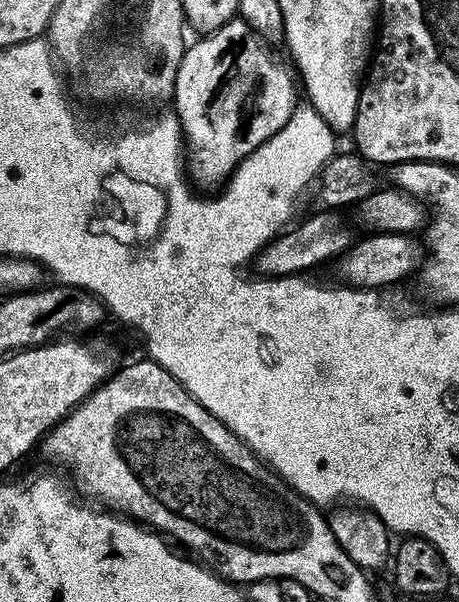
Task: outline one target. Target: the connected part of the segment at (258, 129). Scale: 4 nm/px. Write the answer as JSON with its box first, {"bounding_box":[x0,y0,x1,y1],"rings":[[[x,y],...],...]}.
{"bounding_box":[174,18,298,186],"rings":[[[233,18],[220,28],[200,37],[201,40],[196,40],[193,44],[191,41],[185,47],[184,57],[178,66],[174,115],[180,120],[184,133],[186,168],[191,179],[197,185],[220,186],[236,171],[236,165],[241,164],[254,149],[265,144],[274,134],[278,134],[282,126],[286,126],[298,107],[298,84],[294,79],[293,69],[287,63],[279,64],[275,54],[271,52],[273,49],[263,37],[240,18]]]}

